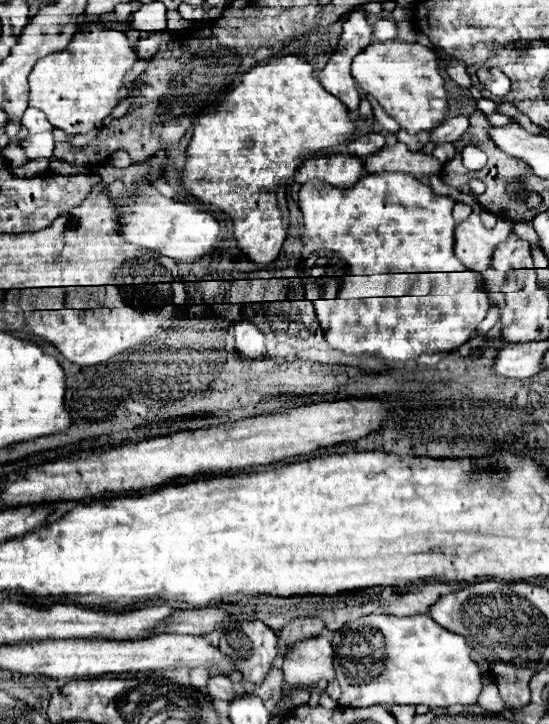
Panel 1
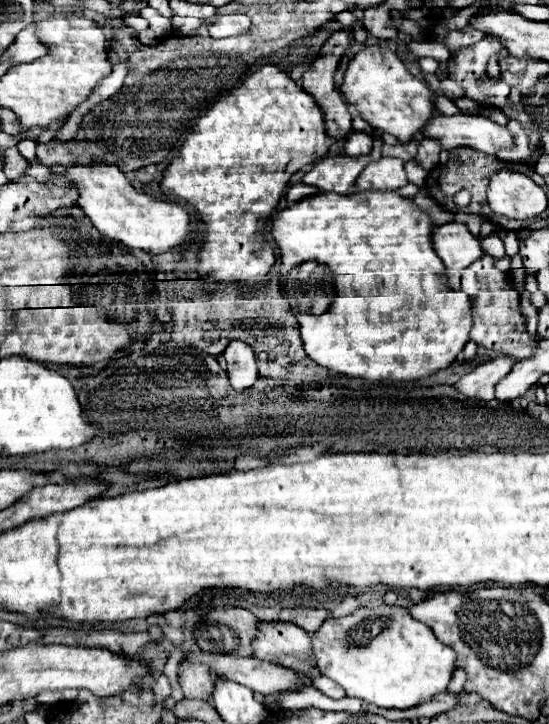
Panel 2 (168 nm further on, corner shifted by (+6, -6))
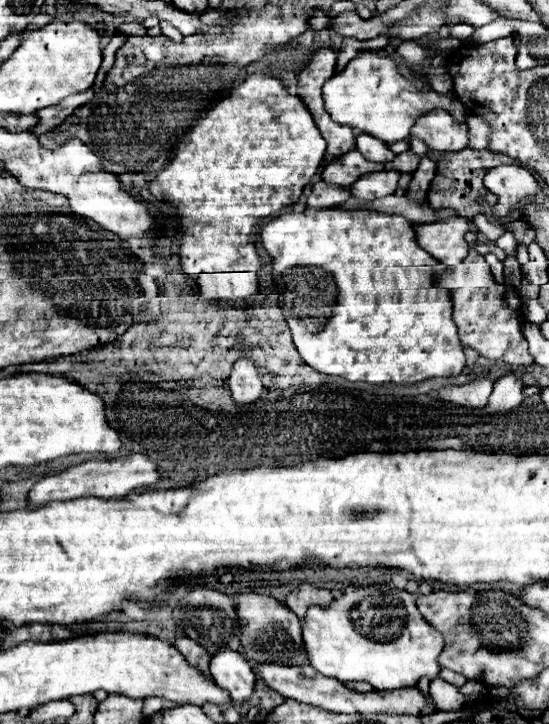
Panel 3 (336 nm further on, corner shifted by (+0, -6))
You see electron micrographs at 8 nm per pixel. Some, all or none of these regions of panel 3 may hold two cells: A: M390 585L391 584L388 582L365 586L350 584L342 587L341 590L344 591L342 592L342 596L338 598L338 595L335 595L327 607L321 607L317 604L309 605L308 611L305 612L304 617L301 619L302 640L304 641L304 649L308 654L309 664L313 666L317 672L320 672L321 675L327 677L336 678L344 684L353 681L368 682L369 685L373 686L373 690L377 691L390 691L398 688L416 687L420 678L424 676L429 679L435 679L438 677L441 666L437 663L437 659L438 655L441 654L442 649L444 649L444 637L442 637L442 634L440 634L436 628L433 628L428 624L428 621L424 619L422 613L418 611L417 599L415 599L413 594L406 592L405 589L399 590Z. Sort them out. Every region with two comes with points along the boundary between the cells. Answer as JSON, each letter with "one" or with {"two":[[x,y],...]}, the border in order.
{"A":"one"}

